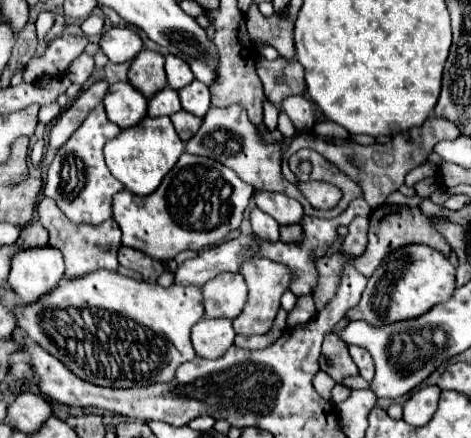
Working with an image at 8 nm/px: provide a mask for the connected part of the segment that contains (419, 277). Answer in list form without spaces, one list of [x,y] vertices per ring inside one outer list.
[[[405,245],[389,253],[379,269],[369,277],[363,297],[357,307],[349,309],[346,317],[363,319],[369,325],[391,325],[411,317],[421,317],[427,309],[447,301],[455,291],[455,267],[449,259],[427,245]]]

